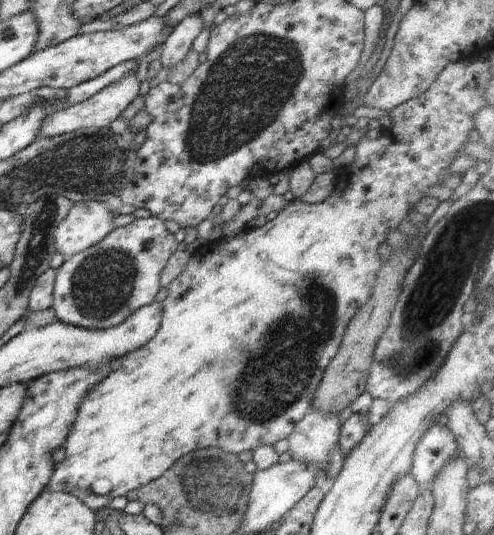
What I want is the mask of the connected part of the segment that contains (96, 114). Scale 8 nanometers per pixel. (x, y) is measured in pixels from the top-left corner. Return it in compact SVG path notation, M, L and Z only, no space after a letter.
M134 72L124 75L123 78L116 80L104 87L103 90L97 91L92 97L89 97L83 102L72 104L63 110L58 110L56 113L47 115L41 123L38 136L51 138L68 132L75 132L80 128L89 128L90 126L109 127L115 119L123 115L124 109L132 103L132 100L138 96L140 82L136 78Z

